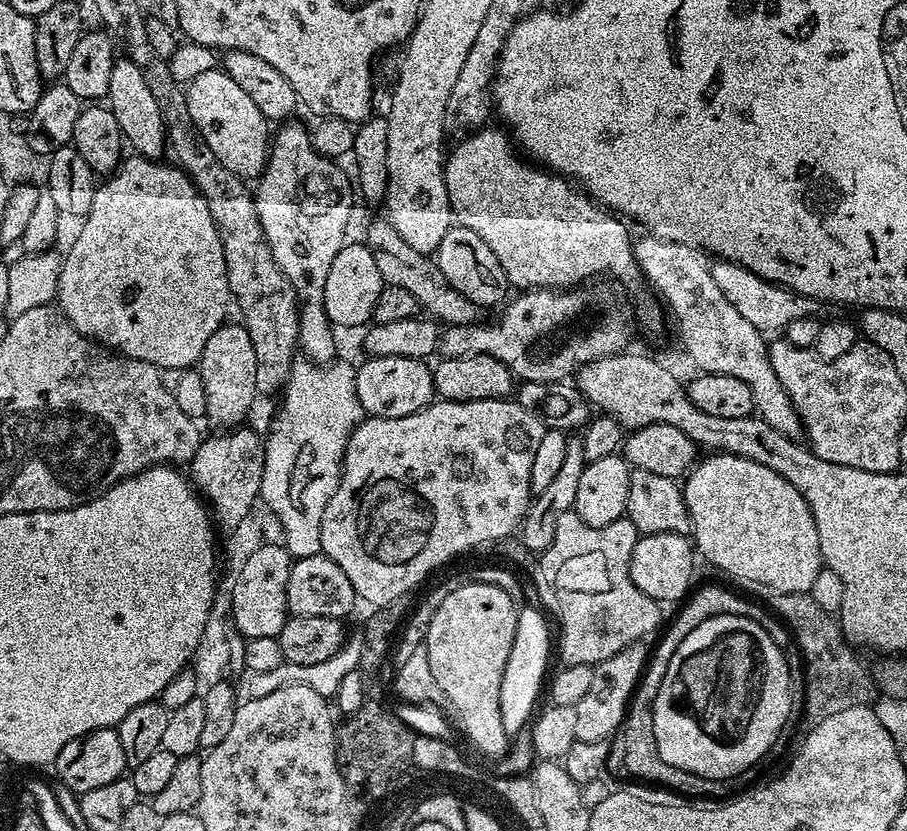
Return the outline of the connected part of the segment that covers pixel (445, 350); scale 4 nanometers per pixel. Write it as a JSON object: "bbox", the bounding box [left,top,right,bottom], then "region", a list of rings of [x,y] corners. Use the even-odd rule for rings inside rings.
{"bbox":[438,282,632,382],"region":[[[588,282],[563,290],[534,288],[519,293],[517,300],[509,299],[503,305],[504,313],[493,324],[449,324],[440,333],[438,352],[443,359],[493,356],[498,358],[517,381],[554,382],[575,377],[583,364],[598,358],[613,356],[625,351],[632,340],[632,312],[624,305],[620,292],[611,283]]]}

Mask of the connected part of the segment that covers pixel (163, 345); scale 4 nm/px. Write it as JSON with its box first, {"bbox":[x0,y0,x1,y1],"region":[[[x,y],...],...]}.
{"bbox":[55,154,230,369],"region":[[[128,154],[121,159],[120,167],[115,173],[107,177],[108,180],[99,185],[94,194],[94,206],[90,206],[88,215],[83,217],[80,233],[76,241],[68,248],[68,257],[63,257],[60,266],[60,277],[56,290],[55,303],[66,319],[71,322],[83,336],[98,341],[105,348],[120,353],[122,356],[138,358],[142,362],[150,362],[158,369],[178,368],[185,369],[193,367],[199,361],[202,350],[206,350],[206,342],[214,330],[225,323],[230,306],[230,295],[227,286],[226,261],[223,254],[222,238],[216,229],[215,220],[211,217],[210,207],[207,206],[206,198],[196,188],[191,178],[184,172],[183,168],[175,163],[160,164],[159,159],[150,156],[138,156]]]}

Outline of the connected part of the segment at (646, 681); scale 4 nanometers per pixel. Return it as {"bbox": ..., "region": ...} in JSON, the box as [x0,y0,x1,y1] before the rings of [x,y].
{"bbox":[610,584,794,786],"region":[[[704,584],[700,589],[698,588],[679,605],[680,613],[669,622],[668,629],[666,629],[666,624],[663,631],[659,633],[660,641],[657,642],[656,649],[654,647],[651,649],[644,666],[644,672],[640,675],[639,682],[636,683],[636,689],[632,691],[632,701],[628,704],[626,714],[622,718],[615,736],[611,737],[610,744],[614,749],[614,768],[616,764],[616,776],[620,780],[636,782],[636,772],[646,772],[648,776],[643,783],[650,786],[650,776],[660,776],[660,772],[654,768],[656,766],[654,758],[646,758],[646,764],[640,764],[638,762],[640,758],[634,758],[634,736],[638,734],[638,738],[644,744],[650,744],[650,702],[656,702],[658,698],[658,686],[662,686],[662,678],[666,678],[666,666],[670,666],[672,663],[674,650],[679,648],[682,638],[686,638],[686,634],[690,634],[690,630],[694,630],[694,626],[702,626],[702,622],[706,622],[706,618],[711,616],[745,616],[758,622],[758,626],[762,626],[762,630],[766,630],[766,634],[770,634],[774,646],[778,646],[781,650],[793,647],[794,641],[792,633],[788,631],[788,625],[779,616],[769,611],[765,605],[764,609],[762,605],[755,604],[754,601],[747,600],[746,597],[739,596],[738,593],[731,592],[730,589],[723,588],[720,584]]]}

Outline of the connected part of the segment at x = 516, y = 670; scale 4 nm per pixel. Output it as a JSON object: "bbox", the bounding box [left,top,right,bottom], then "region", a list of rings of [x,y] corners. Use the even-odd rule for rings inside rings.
{"bbox":[499,607,550,738],"region":[[[521,607],[517,611],[514,643],[506,662],[506,669],[502,674],[501,689],[499,690],[502,726],[505,727],[510,738],[516,736],[518,730],[527,727],[535,713],[534,704],[539,692],[541,695],[550,656],[550,628],[544,618],[545,613],[541,609],[538,611],[526,607]]]}

